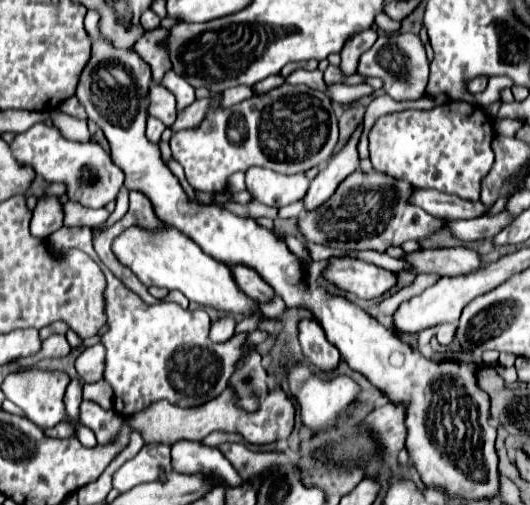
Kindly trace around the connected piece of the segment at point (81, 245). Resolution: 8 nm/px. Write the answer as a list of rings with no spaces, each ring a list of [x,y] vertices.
[[[63,226],[63,228],[59,228],[57,232],[53,232],[53,236],[49,236],[49,246],[53,252],[59,252],[59,254],[69,250],[69,248],[79,248],[85,254],[89,254],[97,264],[101,262],[97,252],[93,250],[93,244],[91,244],[91,230],[85,226],[77,226],[77,228]]]

